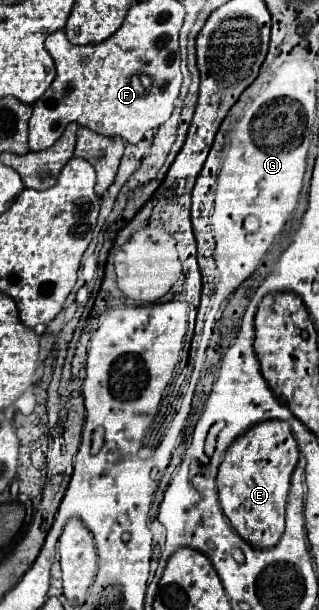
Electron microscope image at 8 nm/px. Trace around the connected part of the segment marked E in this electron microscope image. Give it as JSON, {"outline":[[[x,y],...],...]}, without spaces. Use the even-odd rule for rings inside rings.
{"outline":[[[262,421],[242,433],[226,451],[218,471],[218,495],[224,515],[238,535],[254,547],[274,547],[284,533],[284,505],[290,475],[300,459],[292,429],[286,421]]]}

